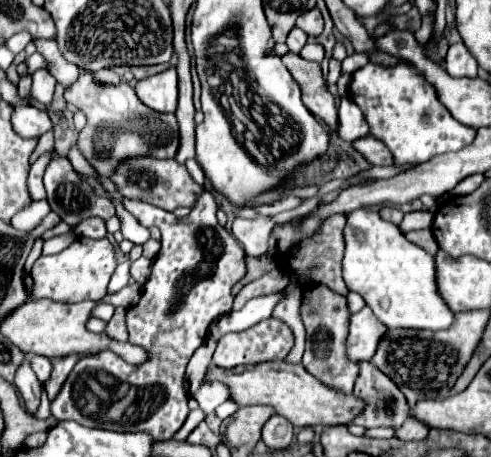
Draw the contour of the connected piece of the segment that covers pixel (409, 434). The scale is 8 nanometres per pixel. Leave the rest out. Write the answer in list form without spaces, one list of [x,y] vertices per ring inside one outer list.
[[[408,418],[402,428],[396,430],[396,436],[402,440],[424,440],[428,436],[428,426],[418,418]]]

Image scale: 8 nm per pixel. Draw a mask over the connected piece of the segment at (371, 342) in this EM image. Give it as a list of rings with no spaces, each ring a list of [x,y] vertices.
[[[368,306],[352,314],[348,334],[348,358],[354,362],[370,360],[378,350],[378,342],[386,336],[386,332],[388,328],[382,322],[378,322],[378,318]]]

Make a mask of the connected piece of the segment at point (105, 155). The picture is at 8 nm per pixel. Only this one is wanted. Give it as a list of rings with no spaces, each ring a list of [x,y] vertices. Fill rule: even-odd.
[[[80,70],[78,82],[64,92],[64,98],[86,114],[86,128],[78,136],[78,150],[98,170],[98,174],[110,176],[122,162],[130,158],[174,158],[178,150],[176,116],[150,110],[140,102],[128,82],[120,82],[118,86],[98,84],[92,72]]]

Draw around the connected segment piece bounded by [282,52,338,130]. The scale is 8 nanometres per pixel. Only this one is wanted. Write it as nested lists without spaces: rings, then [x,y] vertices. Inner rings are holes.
[[[294,52],[284,54],[282,62],[294,76],[294,80],[300,84],[304,106],[334,130],[338,124],[338,112],[332,94],[326,90],[320,64],[304,60],[300,54]]]

